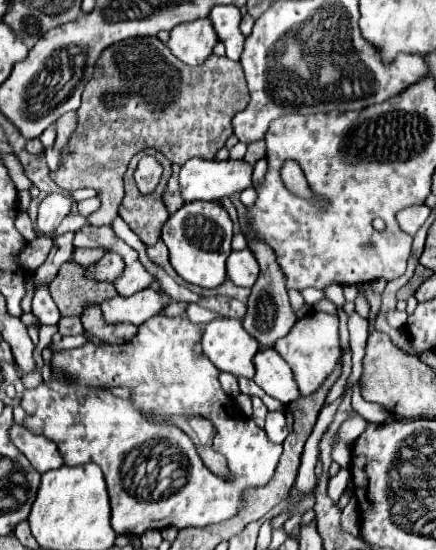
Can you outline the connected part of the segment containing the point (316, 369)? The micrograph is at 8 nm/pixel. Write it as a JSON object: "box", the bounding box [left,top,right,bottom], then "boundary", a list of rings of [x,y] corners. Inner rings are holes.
{"box":[274,311,340,397],"boundary":[[[320,311],[306,313],[284,339],[276,341],[274,347],[284,361],[294,361],[294,379],[300,387],[300,397],[314,393],[324,379],[332,373],[338,357],[340,357],[340,335],[338,335],[338,315],[328,315]]]}

